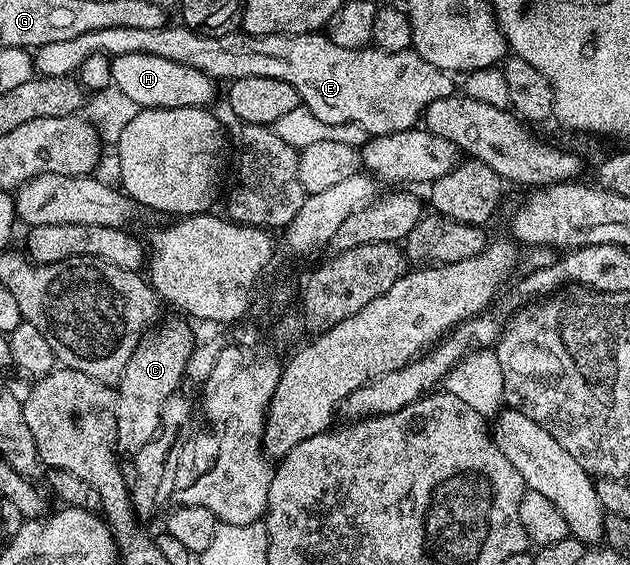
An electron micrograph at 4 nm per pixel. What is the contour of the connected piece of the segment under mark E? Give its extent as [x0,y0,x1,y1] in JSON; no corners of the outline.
[33,25,454,136]

